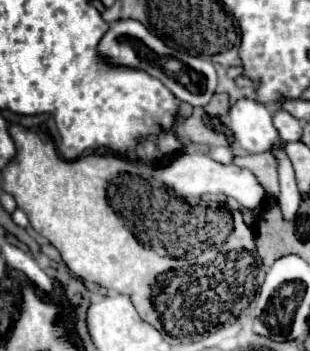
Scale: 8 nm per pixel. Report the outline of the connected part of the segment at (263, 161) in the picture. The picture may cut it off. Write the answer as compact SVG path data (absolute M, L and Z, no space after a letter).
M272 153L236 157L234 163L244 169L252 169L258 177L266 177L266 185L278 185L278 161Z

